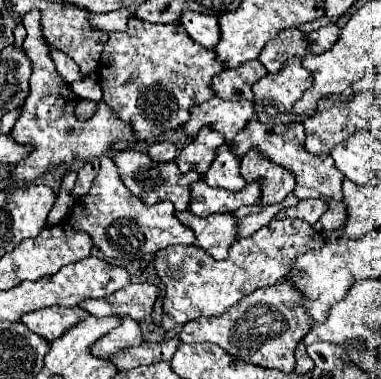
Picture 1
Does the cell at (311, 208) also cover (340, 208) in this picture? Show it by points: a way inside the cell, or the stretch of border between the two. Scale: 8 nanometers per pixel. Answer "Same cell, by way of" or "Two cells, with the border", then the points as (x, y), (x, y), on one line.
Two cells, with the border (301, 200), (309, 198), (322, 198), (328, 202), (328, 210), (320, 217), (320, 220), (318, 221), (318, 227)

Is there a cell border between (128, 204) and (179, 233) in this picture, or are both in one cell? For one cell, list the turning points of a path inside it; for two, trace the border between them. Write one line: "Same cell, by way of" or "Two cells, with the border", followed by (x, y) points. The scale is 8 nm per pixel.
Same cell, by way of (177, 227)

